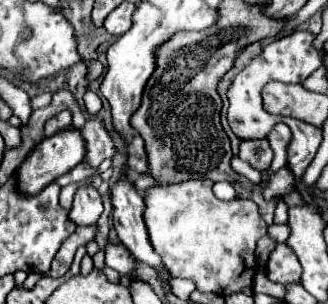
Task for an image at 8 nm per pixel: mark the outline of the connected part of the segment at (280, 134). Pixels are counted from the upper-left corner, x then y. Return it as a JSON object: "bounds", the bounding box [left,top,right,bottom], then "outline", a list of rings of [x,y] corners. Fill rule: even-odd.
{"bounds":[267,124,291,170],"outline":[[[277,124],[271,130],[271,134],[267,136],[267,140],[269,140],[269,144],[271,144],[273,152],[275,152],[275,158],[271,162],[271,170],[279,170],[279,168],[283,168],[287,164],[287,146],[291,142],[291,130],[289,130],[289,126]]]}

